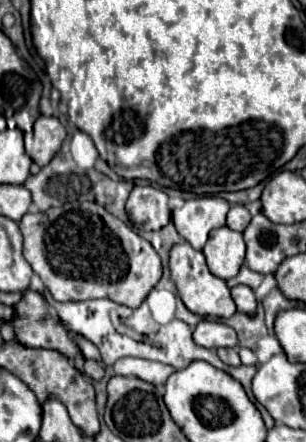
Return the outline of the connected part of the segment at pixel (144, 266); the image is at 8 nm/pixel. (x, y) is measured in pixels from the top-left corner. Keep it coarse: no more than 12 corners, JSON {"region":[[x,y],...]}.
{"region":[[91,201],[27,213],[23,255],[57,301],[139,307],[149,241]]}

